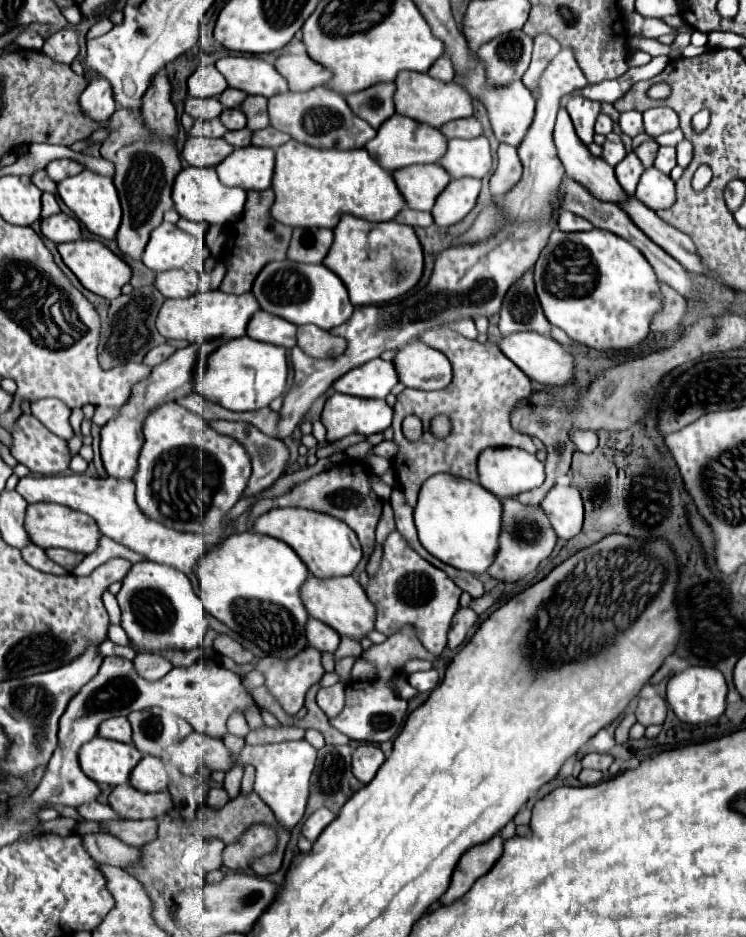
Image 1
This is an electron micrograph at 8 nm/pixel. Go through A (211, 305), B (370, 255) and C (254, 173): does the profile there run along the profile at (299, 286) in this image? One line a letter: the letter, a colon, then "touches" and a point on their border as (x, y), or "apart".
A: touches (256, 299)
B: touches (335, 274)
C: apart

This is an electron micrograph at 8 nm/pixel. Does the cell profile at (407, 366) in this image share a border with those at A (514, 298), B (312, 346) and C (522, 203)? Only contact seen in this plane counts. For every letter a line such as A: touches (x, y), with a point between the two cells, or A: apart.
A: apart
B: apart
C: touches (407, 343)

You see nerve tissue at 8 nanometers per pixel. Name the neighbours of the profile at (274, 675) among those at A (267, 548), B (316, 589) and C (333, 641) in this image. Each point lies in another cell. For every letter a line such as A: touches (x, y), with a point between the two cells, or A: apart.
A: touches (288, 658)
B: apart
C: touches (315, 648)

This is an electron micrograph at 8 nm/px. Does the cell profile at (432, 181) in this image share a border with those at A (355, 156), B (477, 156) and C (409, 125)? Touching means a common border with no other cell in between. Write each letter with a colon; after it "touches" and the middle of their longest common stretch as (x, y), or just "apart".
A: touches (398, 189)
B: touches (445, 170)
C: touches (415, 164)

